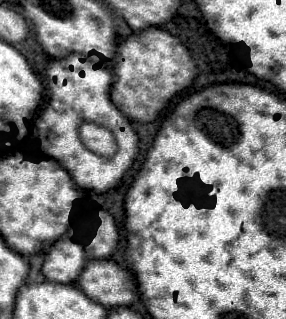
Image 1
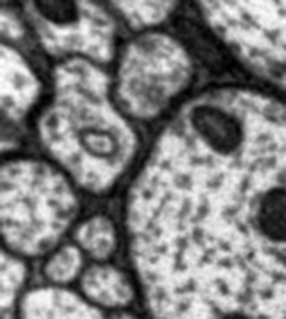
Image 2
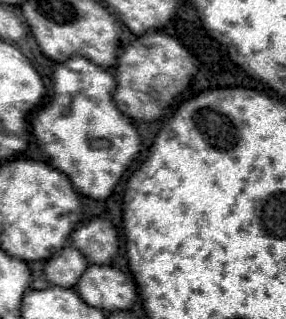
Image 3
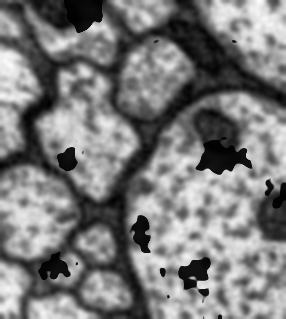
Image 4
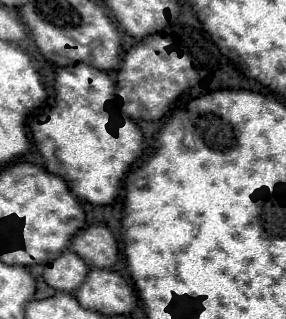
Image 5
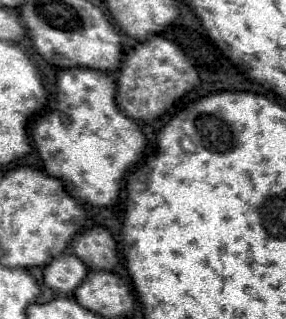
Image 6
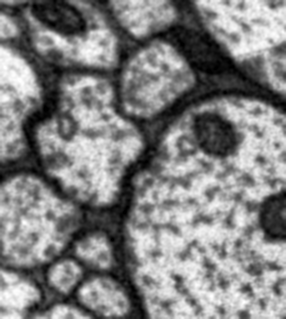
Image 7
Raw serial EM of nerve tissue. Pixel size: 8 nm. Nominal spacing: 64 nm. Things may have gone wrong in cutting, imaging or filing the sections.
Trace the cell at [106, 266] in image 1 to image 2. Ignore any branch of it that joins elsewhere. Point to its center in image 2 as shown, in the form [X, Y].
[105, 285]

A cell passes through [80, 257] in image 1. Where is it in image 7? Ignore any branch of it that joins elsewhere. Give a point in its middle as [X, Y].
[63, 277]

